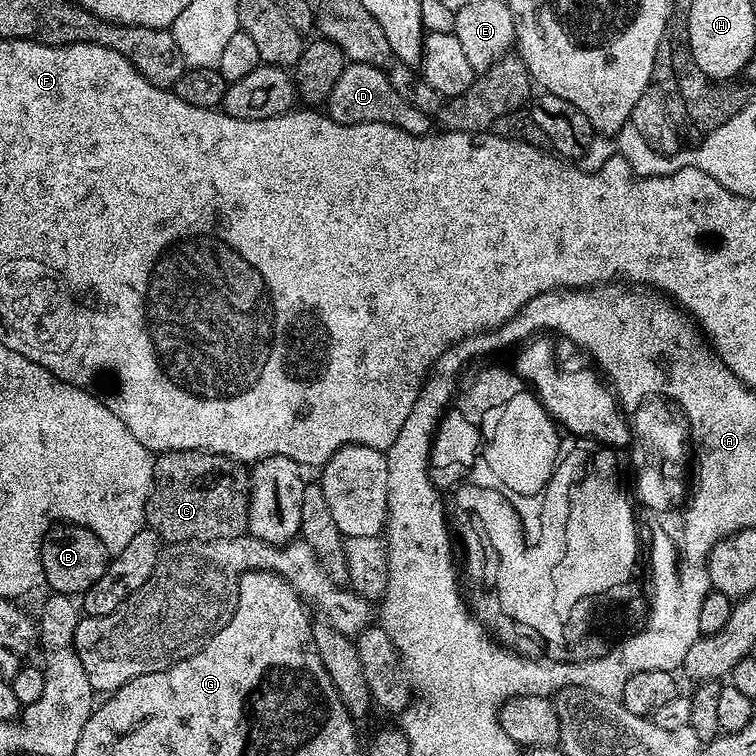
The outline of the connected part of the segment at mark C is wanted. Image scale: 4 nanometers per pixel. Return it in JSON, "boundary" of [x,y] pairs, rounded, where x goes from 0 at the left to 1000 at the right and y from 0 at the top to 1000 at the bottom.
{"boundary":[[[214,598],[201,615],[201,647],[193,664],[190,687],[213,716],[245,720],[258,714],[292,714],[328,704],[328,653],[331,624],[319,610],[286,598]]]}

